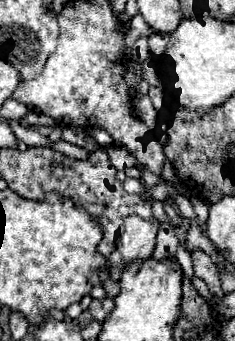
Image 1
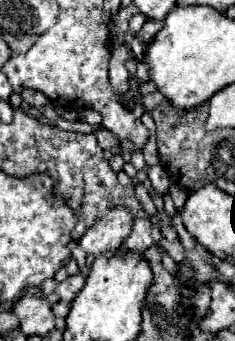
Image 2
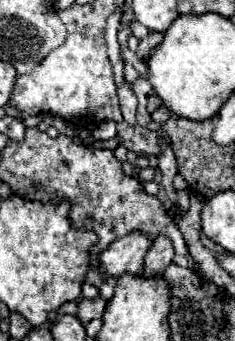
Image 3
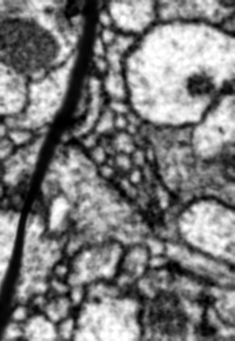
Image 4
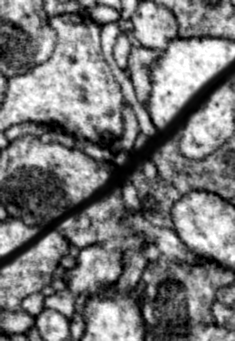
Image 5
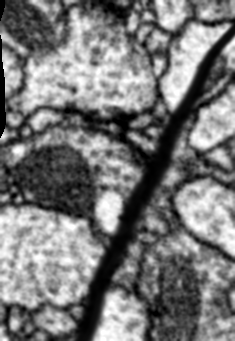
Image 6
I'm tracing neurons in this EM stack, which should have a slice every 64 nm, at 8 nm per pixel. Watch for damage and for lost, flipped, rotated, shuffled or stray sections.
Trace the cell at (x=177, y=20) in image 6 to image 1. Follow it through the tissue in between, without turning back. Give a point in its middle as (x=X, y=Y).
(x=159, y=6)

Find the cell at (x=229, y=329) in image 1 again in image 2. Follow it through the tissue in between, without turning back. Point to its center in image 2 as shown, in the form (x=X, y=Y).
(x=226, y=309)

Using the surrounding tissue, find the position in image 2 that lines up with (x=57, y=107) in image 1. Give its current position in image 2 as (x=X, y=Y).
(x=46, y=83)

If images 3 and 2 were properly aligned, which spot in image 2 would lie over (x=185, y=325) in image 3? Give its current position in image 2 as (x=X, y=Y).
(x=155, y=316)

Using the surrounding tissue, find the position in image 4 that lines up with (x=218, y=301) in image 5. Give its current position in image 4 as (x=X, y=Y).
(x=216, y=306)

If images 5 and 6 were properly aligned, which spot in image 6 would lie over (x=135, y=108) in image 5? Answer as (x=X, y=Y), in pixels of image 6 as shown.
(x=153, y=88)

